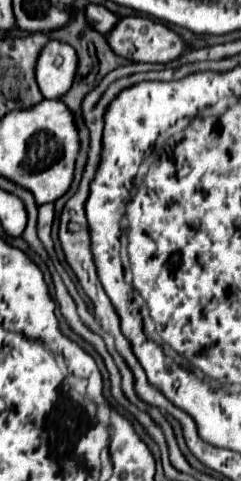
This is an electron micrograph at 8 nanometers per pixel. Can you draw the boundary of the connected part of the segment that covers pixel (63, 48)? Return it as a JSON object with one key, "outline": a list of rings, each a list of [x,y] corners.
{"outline":[[[48,41],[36,61],[36,81],[46,99],[62,97],[76,73],[76,51],[62,41]]]}

